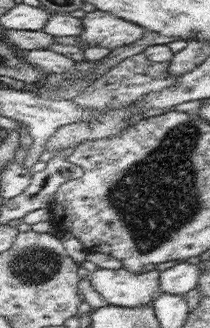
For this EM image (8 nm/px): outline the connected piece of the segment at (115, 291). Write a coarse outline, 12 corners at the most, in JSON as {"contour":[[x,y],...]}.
{"contour":[[158,270],[90,272],[108,305],[148,304],[160,292]]}

